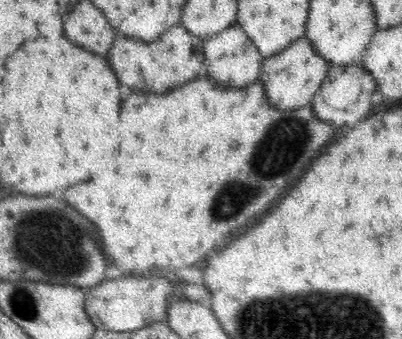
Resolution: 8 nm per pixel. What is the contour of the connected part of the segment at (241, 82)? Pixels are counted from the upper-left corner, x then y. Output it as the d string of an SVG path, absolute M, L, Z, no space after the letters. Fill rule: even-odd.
M237 22L232 24L232 26L228 26L226 30L203 40L203 49L203 63L205 68L207 68L206 73L215 84L242 88L242 86L248 86L248 84L259 80L264 58Z

